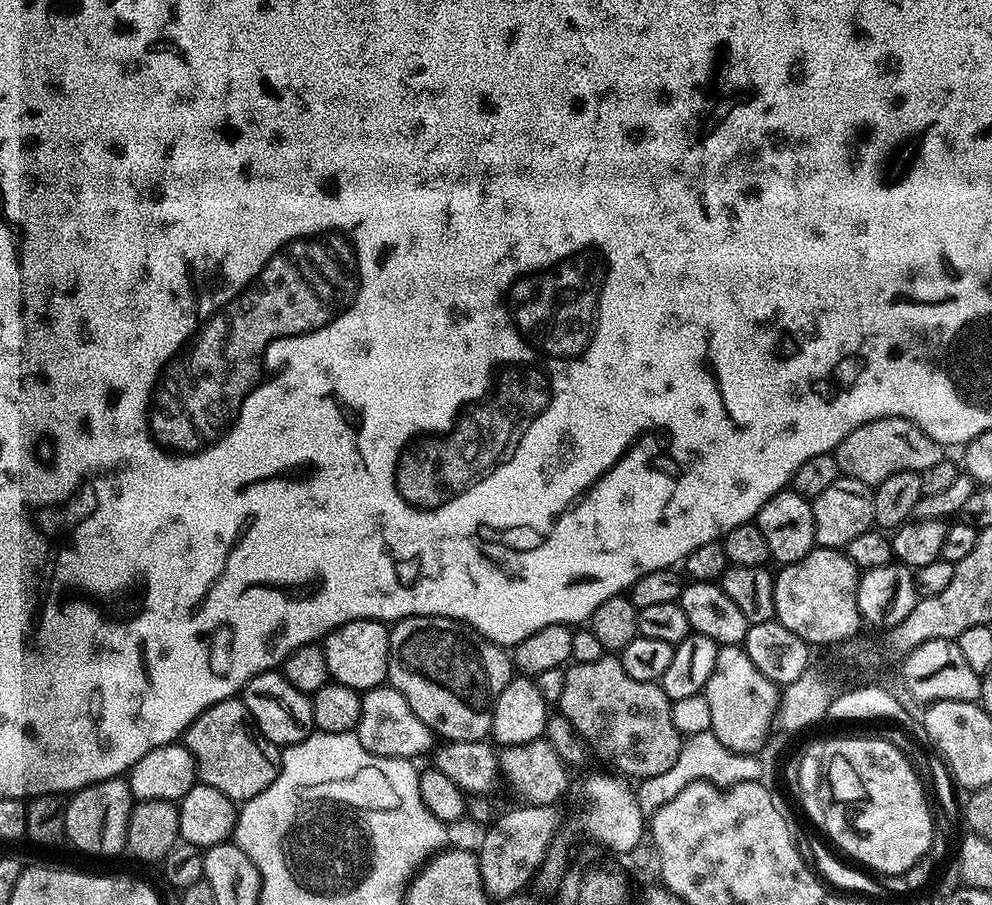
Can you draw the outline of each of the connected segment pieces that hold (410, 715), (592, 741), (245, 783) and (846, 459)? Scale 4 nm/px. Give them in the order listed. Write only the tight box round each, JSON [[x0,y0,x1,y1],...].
[[355,686,434,760],[558,654,682,781],[182,698,281,802],[836,416,945,486]]

